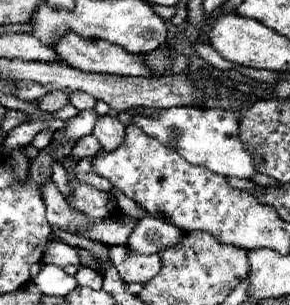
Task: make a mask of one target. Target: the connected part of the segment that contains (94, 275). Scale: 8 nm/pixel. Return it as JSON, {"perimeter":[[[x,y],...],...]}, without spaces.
{"perimeter":[[[79,267],[75,279],[83,287],[91,287],[91,289],[101,289],[103,287],[103,275],[93,271],[93,269],[89,269],[89,267]]]}

